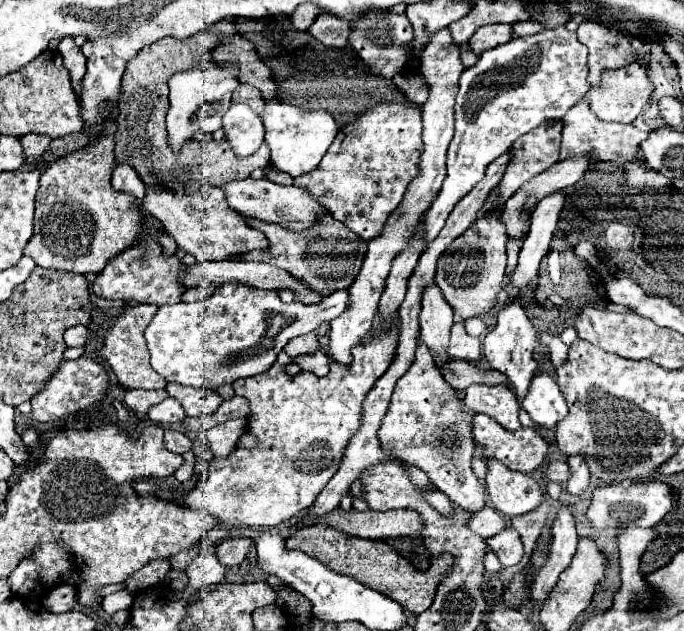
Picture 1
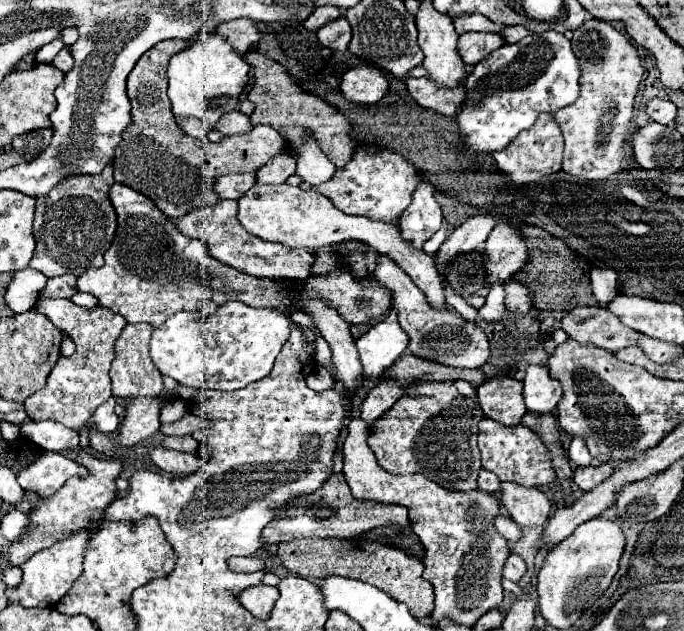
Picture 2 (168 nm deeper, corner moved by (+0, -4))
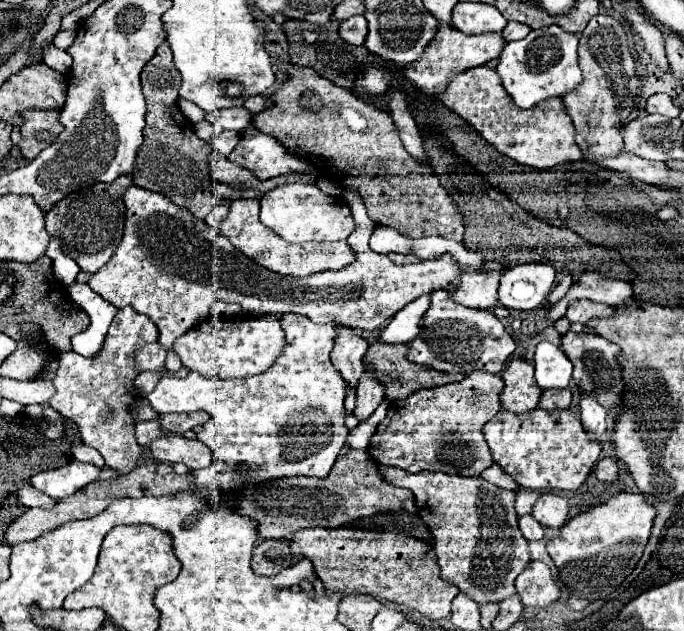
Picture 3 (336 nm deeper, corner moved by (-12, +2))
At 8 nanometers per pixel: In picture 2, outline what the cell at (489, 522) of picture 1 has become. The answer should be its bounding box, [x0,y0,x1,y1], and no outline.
[492,515,522,543]

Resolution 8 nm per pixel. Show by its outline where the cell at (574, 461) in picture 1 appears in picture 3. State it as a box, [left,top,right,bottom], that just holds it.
[580,393,608,439]

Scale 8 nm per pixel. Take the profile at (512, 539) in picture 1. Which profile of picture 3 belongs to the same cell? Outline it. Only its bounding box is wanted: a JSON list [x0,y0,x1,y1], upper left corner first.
[516,561,560,609]

